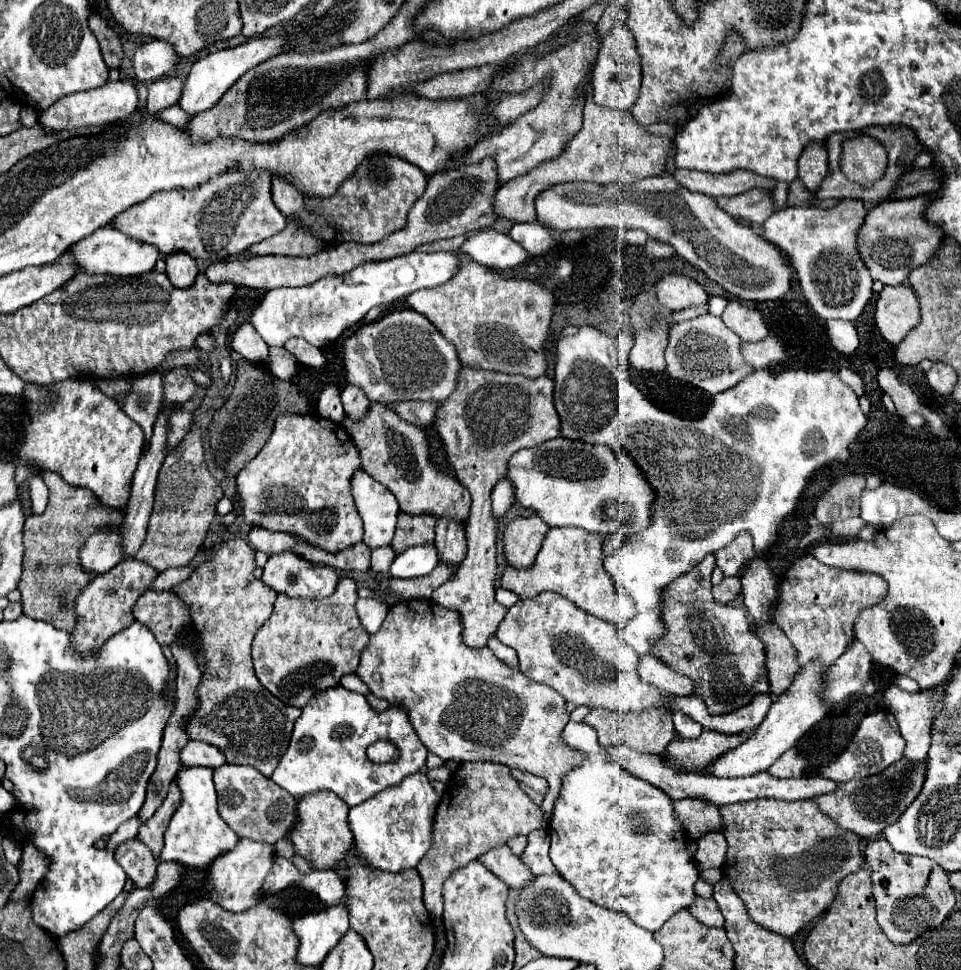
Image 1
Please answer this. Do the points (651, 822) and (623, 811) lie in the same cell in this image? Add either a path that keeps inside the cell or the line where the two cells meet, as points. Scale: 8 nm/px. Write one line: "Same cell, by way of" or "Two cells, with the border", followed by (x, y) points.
Same cell, by way of (624, 810)

